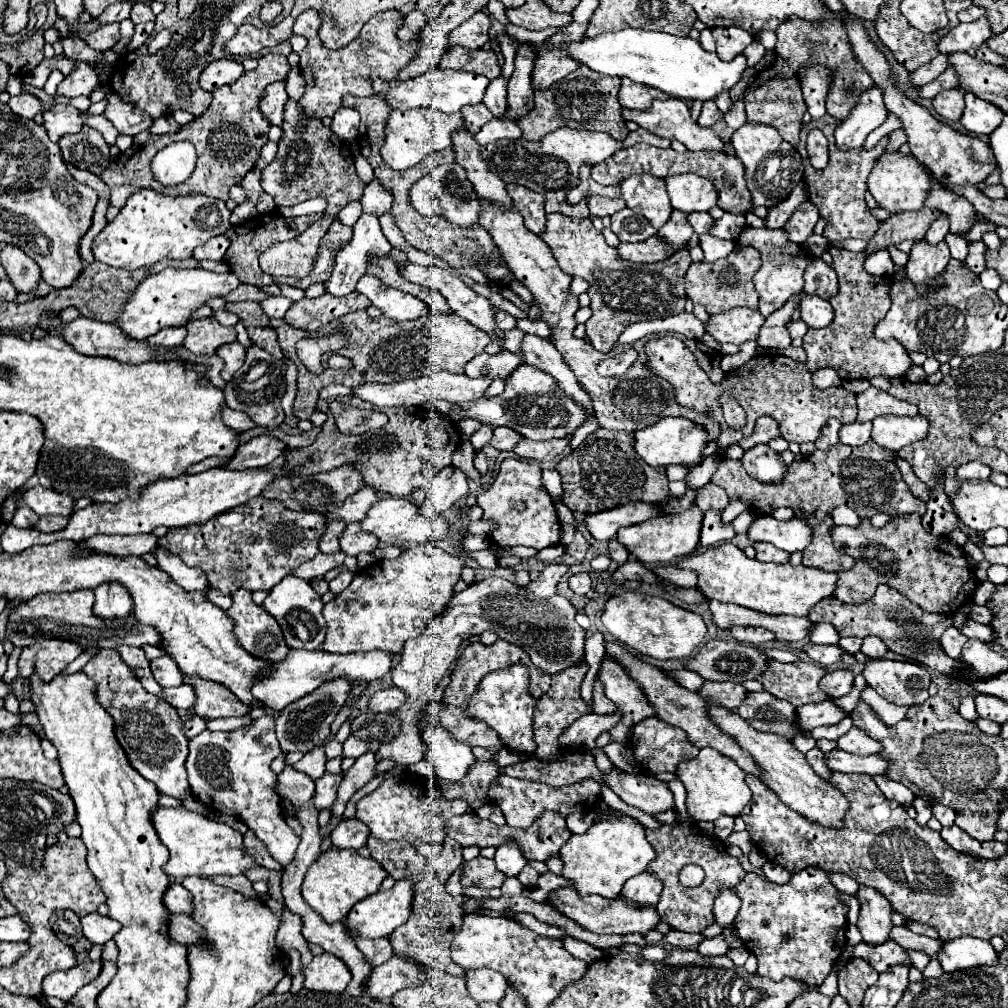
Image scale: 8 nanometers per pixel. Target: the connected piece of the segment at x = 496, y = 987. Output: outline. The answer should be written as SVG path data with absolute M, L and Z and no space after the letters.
M466 970L466 988L476 1002L498 1004L510 984L494 970Z

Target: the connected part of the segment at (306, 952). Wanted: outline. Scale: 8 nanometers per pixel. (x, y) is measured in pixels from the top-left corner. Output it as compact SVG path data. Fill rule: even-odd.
M284 914L279 929L276 933L276 945L280 950L298 950L302 954L302 964L306 966L314 954L310 952L308 940L301 935L302 920L296 914Z

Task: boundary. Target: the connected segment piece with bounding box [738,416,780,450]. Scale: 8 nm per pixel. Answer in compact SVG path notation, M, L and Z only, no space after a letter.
M760 416L760 418L756 420L754 432L752 432L748 438L740 440L738 444L740 444L744 450L748 450L748 448L752 448L752 446L756 446L756 444L768 444L772 438L778 438L778 436L780 436L780 430L778 430L776 420L772 420L772 418L768 418L768 416Z

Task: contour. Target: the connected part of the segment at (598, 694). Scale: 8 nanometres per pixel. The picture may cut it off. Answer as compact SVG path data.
M598 680L594 682L592 696L594 696L594 712L596 712L596 714L610 714L610 712L614 712L616 706L604 696L604 692L602 692L602 684L600 684Z

